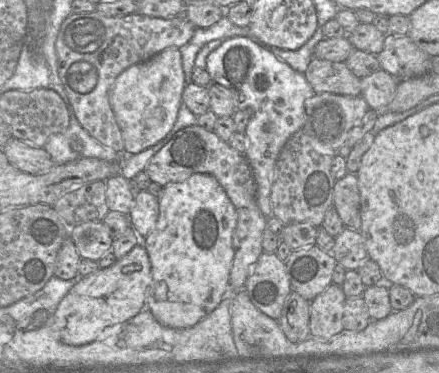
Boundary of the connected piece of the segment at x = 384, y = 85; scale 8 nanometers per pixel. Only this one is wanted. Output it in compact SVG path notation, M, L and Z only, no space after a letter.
M380 69L361 78L361 96L370 109L383 110L393 99L399 80Z

